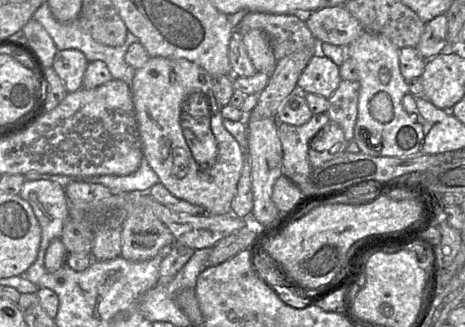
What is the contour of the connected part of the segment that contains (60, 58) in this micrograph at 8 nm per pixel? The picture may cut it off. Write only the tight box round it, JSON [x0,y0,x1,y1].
[53,49,88,92]

